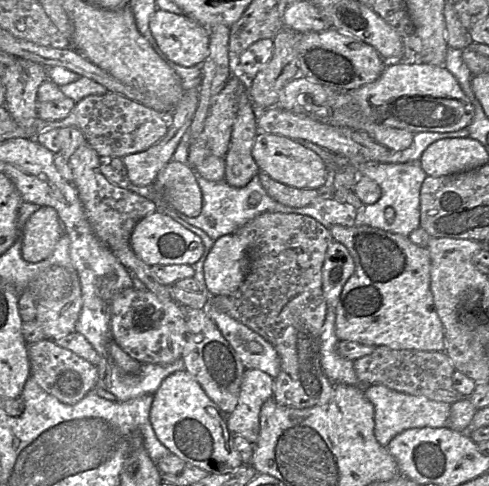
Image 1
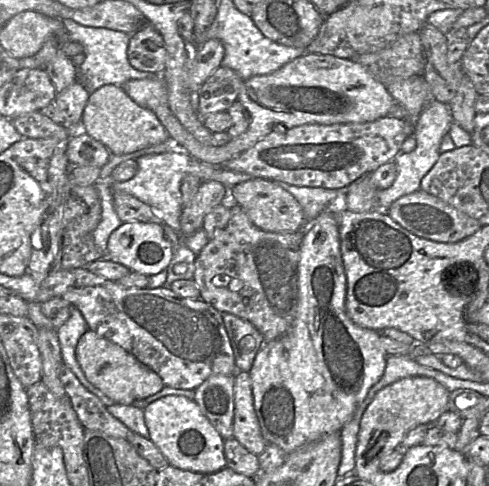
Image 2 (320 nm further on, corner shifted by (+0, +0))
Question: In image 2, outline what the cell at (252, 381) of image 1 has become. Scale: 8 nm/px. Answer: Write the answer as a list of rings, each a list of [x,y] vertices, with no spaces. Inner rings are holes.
[[[249,371],[237,372],[235,375],[233,437],[257,456],[266,448],[254,408]]]

